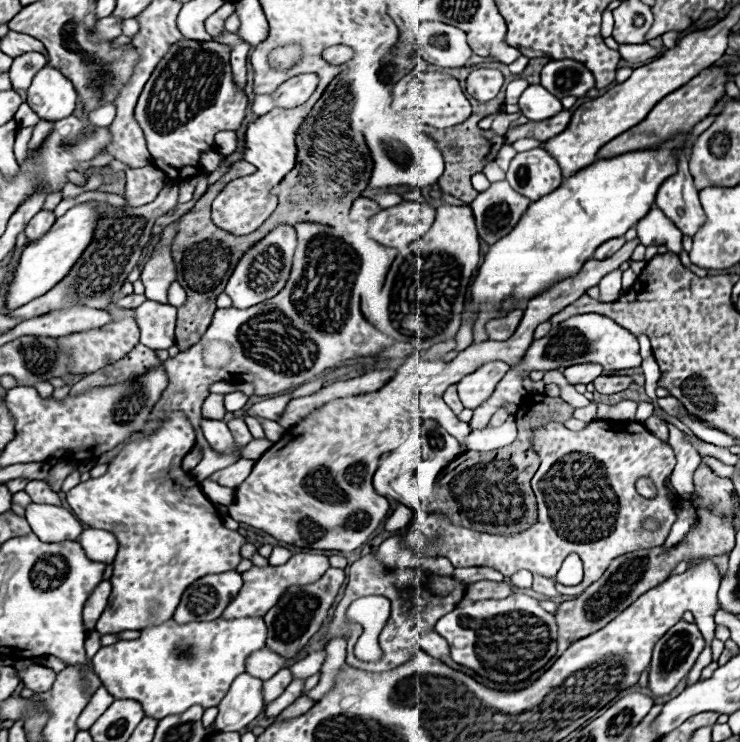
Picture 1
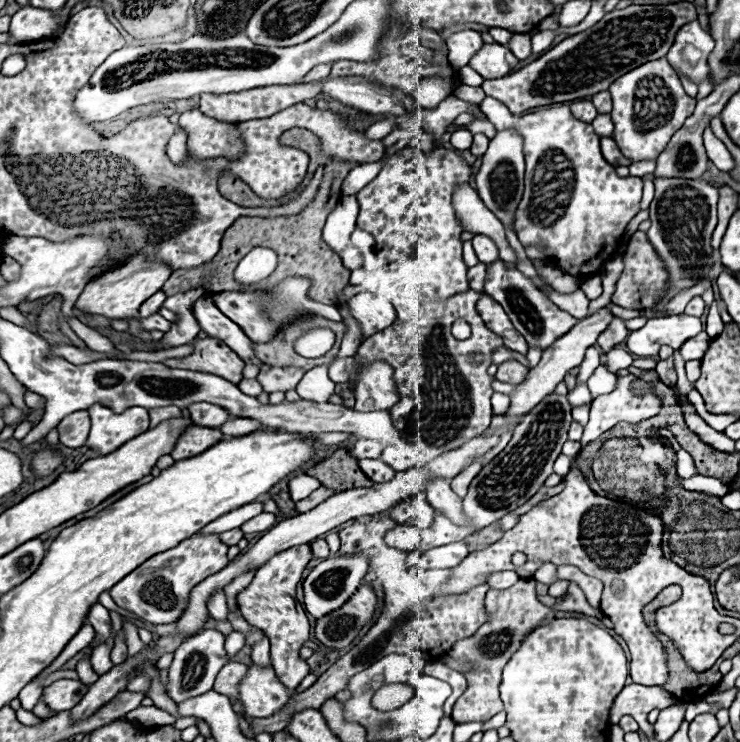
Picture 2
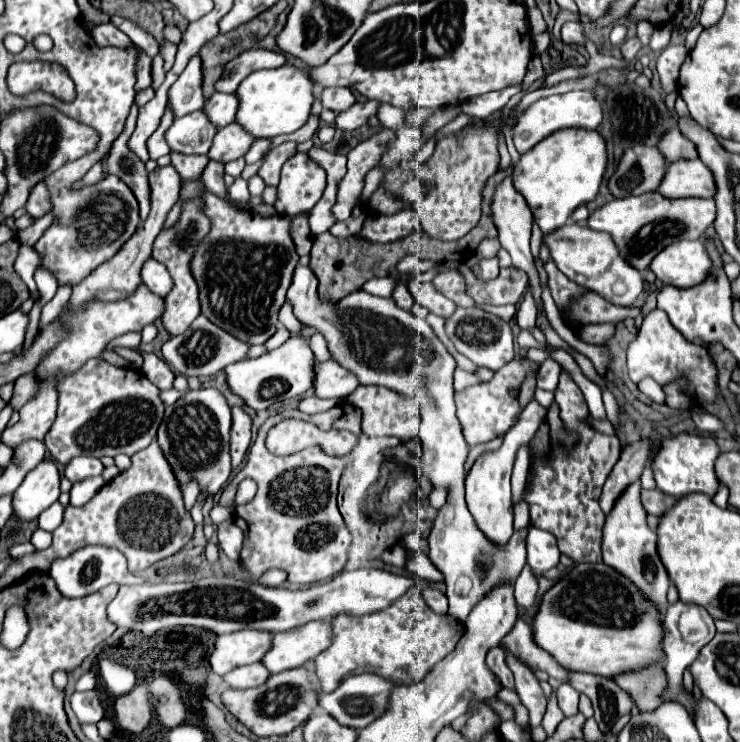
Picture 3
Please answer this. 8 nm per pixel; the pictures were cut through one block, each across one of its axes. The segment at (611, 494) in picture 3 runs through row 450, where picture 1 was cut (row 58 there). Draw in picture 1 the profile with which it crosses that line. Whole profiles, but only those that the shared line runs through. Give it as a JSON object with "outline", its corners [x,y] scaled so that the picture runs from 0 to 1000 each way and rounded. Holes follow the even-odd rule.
{"outline":[[[838,59],[835,70],[838,70],[841,81],[846,81],[851,86],[878,81],[878,78],[884,78],[889,73],[878,59]]]}

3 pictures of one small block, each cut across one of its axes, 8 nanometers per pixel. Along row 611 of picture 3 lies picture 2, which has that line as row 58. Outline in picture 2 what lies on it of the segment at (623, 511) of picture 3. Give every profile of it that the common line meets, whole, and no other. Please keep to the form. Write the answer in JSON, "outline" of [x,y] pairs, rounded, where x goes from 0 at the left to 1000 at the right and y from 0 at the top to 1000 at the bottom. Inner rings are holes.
{"outline":[[[900,78],[881,81],[846,97],[824,116],[824,127],[830,135],[827,162],[832,170],[827,186],[838,205],[854,218],[886,216],[941,143],[941,135],[922,121],[919,105]]]}

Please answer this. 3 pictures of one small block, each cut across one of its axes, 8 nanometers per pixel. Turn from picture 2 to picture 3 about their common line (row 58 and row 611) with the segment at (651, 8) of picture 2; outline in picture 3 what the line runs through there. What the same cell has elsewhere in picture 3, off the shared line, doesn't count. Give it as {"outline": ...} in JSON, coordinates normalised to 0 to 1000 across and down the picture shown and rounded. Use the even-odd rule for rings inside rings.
{"outline":[[[778,760],[759,774],[751,787],[735,798],[727,825],[719,836],[722,865],[749,884],[749,889],[770,906],[797,906],[827,914],[841,906],[862,903],[876,892],[892,887],[895,844],[889,838],[889,822],[851,787],[849,779],[835,774],[819,760]]]}

